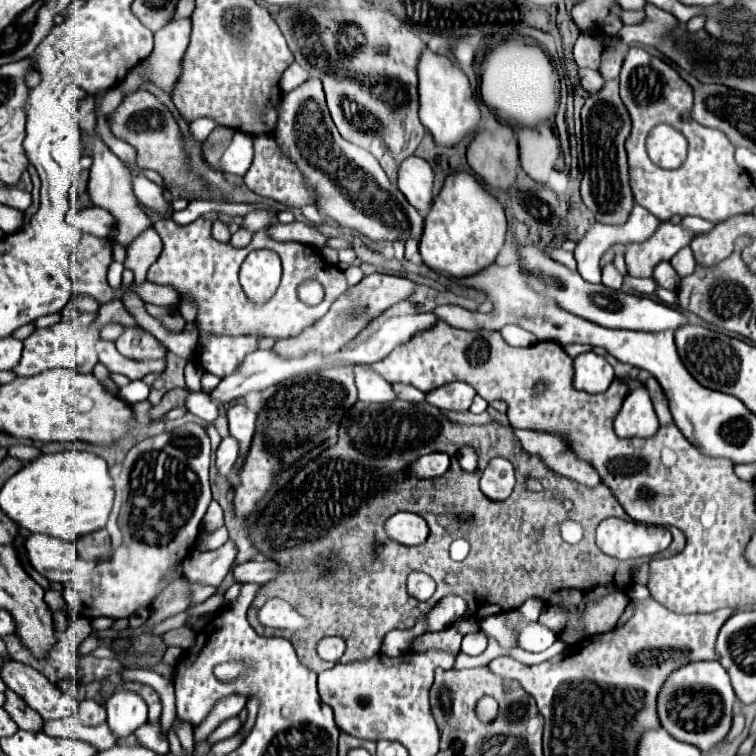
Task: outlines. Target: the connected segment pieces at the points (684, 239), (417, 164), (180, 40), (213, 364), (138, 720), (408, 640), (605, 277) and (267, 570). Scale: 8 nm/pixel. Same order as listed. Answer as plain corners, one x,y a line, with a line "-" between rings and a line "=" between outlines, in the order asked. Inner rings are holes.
664,221
646,241
626,245
626,267
632,269
630,273
634,277
652,277
652,271
658,263
672,259
682,247
688,247
694,237
696,233
684,225
=
412,155
398,165
398,189
422,215
426,215
432,205
432,183
434,173
428,161
=
188,19
172,21
158,33
154,33
154,51
146,61
142,77
170,95
182,73
182,57
188,47
188,41
190,41
=
200,337
198,359
206,371
226,377
246,353
258,349
258,341
260,337
=
114,691
104,707
108,711
108,725
118,739
134,733
148,721
148,707
134,691
=
394,629
384,637
382,653
388,657
398,657
398,655
410,651
410,645
418,635
420,635
418,629
402,629
402,631
=
608,263
608,265
602,267
602,283
606,287
612,287
612,289
620,289
622,287
622,275
614,267
614,263
=
252,559
240,565
234,565
232,569
234,581
236,583
258,583
264,585
266,581
274,579
278,575
278,565
274,565
274,561
268,559

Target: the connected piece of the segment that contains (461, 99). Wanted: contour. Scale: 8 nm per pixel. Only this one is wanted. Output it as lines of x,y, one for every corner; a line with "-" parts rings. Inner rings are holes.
428,47
418,57
418,95
420,95
420,121
432,133
438,145
456,145
472,133
480,121
480,111
474,101
468,77
446,57
432,53

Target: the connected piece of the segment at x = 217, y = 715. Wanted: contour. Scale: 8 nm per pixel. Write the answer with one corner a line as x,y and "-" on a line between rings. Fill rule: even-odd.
232,695
232,697
220,699
220,705
214,705
210,715
200,725
194,727
196,741
206,739
222,721
226,721
230,717
236,717
244,709
244,705
246,705
246,697
242,697
242,695

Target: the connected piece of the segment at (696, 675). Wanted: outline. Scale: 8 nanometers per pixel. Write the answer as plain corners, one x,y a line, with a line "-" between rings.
718,661
686,663
664,681
658,693
658,719
674,739
696,745
702,753
708,753
718,747
730,731
734,699
730,677

